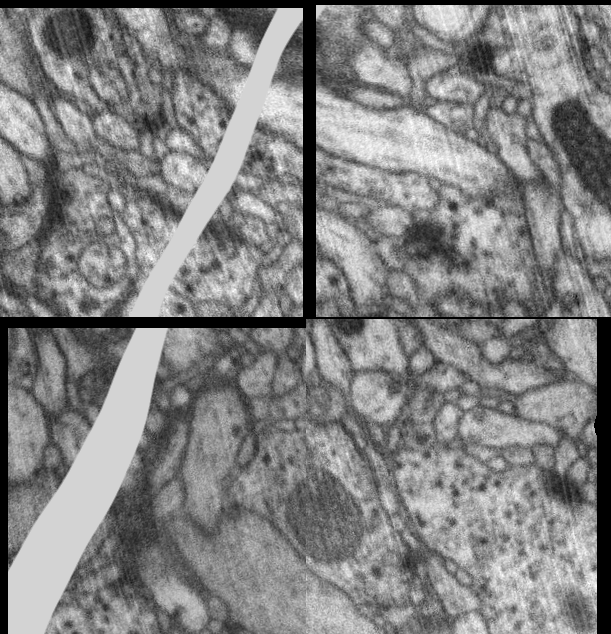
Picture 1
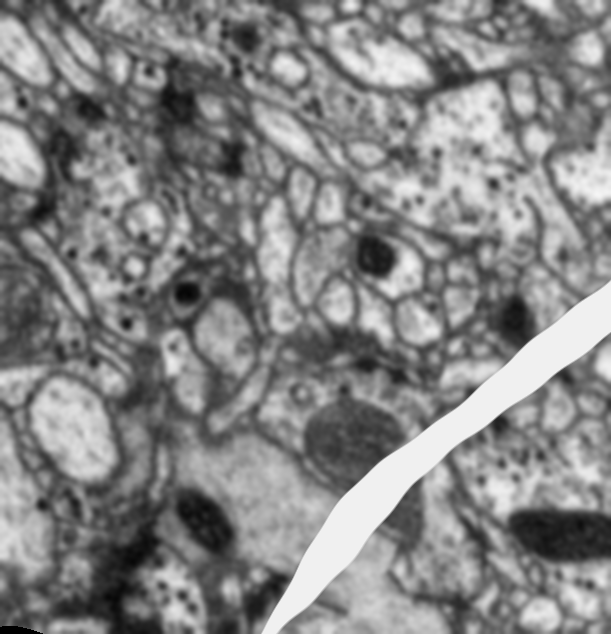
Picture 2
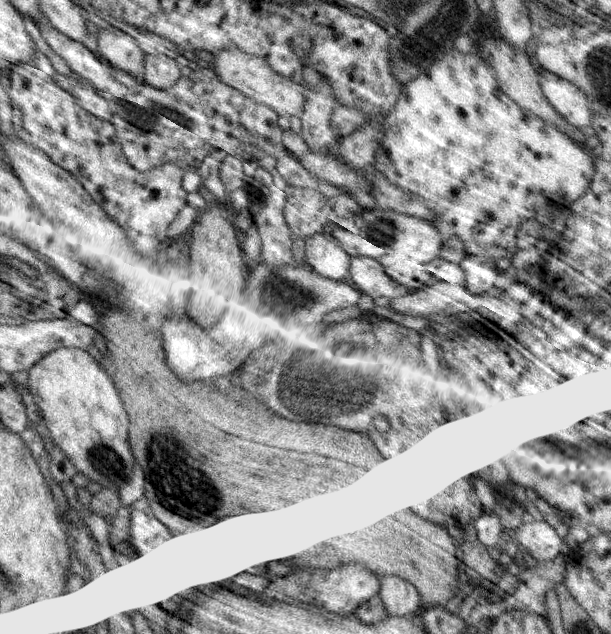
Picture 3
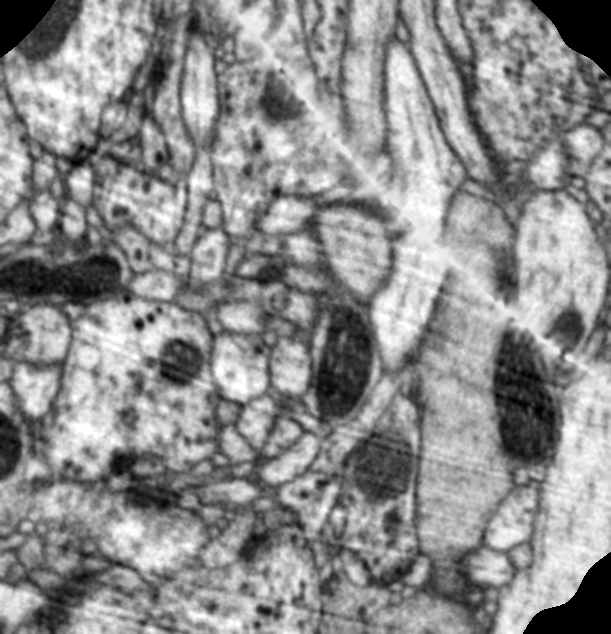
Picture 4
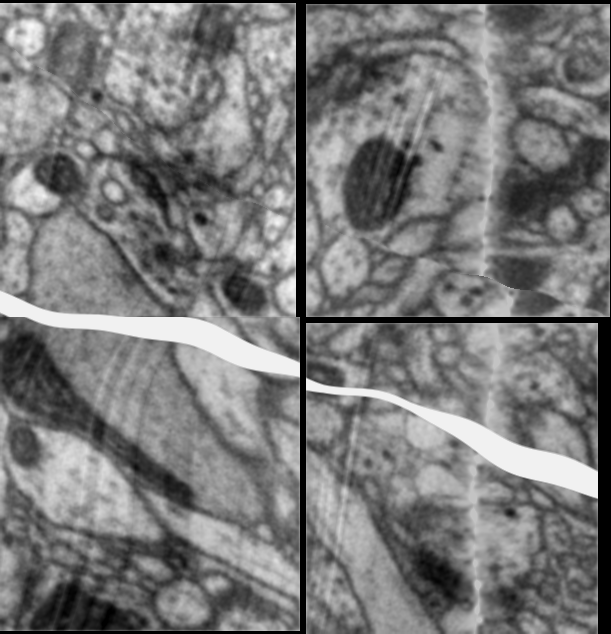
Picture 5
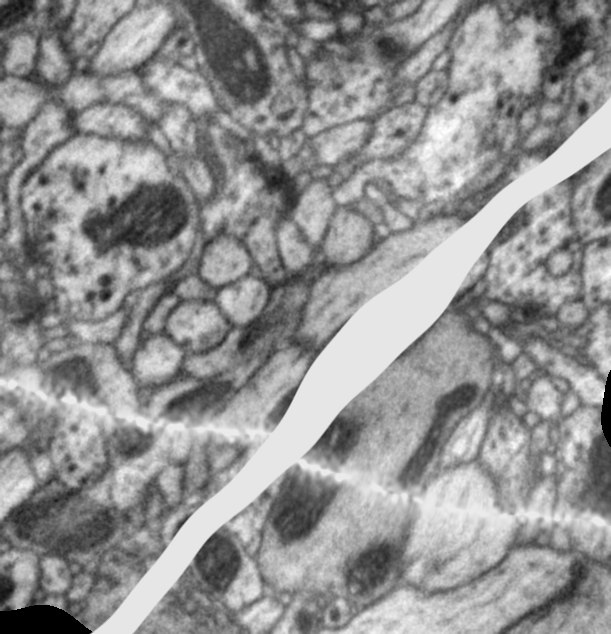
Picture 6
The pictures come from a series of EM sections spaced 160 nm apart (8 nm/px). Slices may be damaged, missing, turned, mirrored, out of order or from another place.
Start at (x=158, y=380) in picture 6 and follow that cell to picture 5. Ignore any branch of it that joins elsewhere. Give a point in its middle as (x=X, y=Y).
(x=273, y=221)

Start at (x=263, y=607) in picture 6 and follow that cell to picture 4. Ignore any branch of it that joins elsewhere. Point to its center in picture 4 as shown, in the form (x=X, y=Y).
(x=509, y=527)

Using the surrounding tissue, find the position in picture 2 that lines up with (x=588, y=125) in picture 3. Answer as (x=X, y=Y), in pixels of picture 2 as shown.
(x=568, y=195)

